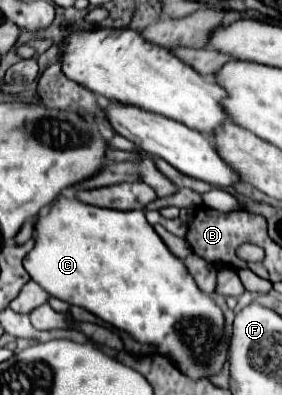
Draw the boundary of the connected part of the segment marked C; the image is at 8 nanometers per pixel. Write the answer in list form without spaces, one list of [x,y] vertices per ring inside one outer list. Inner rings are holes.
[[[61,194],[49,206],[49,212],[45,210],[35,218],[35,246],[25,256],[23,266],[51,296],[93,312],[107,324],[129,332],[139,342],[157,346],[157,352],[165,352],[189,378],[213,376],[227,360],[227,334],[223,334],[221,308],[197,288],[183,260],[169,252],[141,210],[113,212],[81,204]]]

